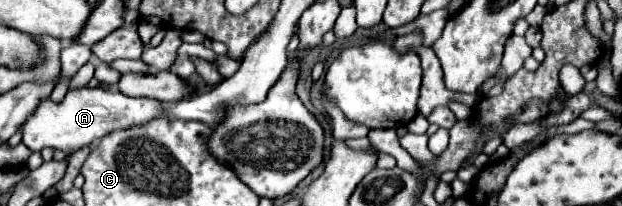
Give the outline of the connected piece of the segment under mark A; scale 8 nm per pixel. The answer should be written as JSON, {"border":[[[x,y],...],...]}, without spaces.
{"border":[[[87,86],[81,90],[67,92],[63,102],[57,104],[49,98],[43,100],[35,110],[35,114],[21,126],[21,132],[23,132],[23,144],[33,152],[39,152],[49,146],[73,154],[75,150],[81,150],[115,130],[141,126],[147,124],[149,120],[163,116],[165,116],[165,106],[153,98],[129,98],[113,88],[109,90],[103,86],[95,86],[95,88]]]}

